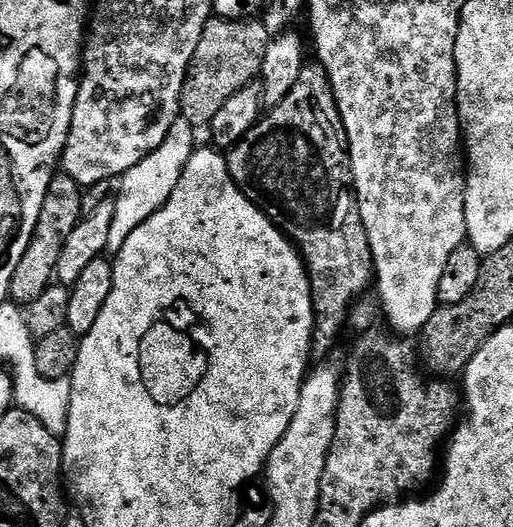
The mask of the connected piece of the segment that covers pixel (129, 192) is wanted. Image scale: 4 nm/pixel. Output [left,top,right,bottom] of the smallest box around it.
[110,116,195,251]

